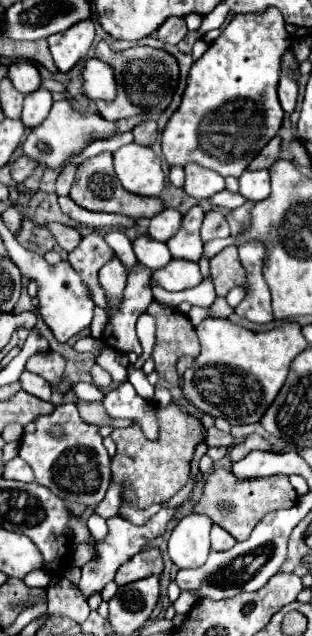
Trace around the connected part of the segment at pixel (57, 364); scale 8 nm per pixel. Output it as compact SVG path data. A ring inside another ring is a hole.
M47 352L47 354L39 354L39 356L31 356L27 360L25 366L29 372L39 374L41 378L45 378L49 384L57 384L63 376L63 368L65 368L65 358L59 352Z

